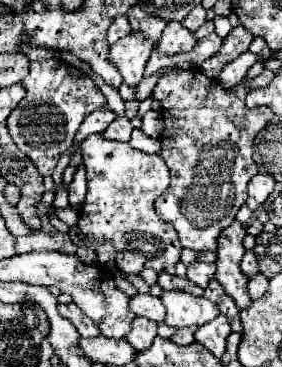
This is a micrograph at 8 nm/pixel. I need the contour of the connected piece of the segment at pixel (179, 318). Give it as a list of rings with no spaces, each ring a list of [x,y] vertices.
[[[163,292],[161,300],[167,308],[165,324],[173,328],[203,326],[219,316],[219,308],[205,296],[193,296],[185,292]]]

